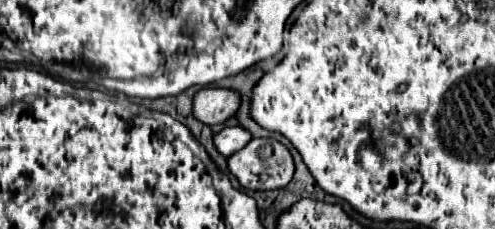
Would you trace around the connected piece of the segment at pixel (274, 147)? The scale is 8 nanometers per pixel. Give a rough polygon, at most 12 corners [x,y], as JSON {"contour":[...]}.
{"contour":[[253,138],[227,158],[249,190],[283,188],[295,170],[275,138]]}

